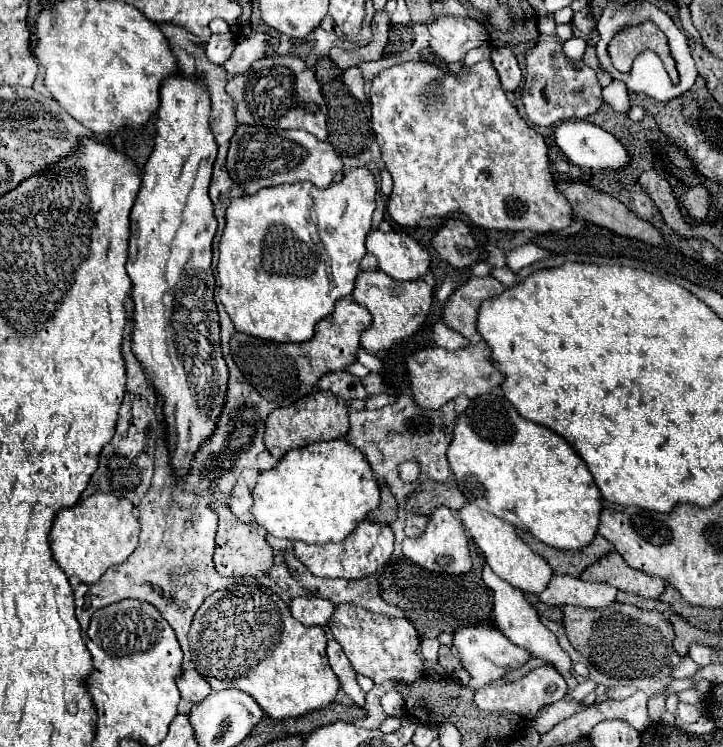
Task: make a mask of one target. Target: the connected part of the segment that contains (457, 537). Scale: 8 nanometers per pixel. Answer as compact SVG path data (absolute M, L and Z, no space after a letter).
M437 508L431 514L429 524L419 538L405 538L403 552L411 562L415 562L431 572L465 574L471 570L471 552L469 552L469 542L467 542L465 530L461 526L461 522L455 518L455 514L447 508Z

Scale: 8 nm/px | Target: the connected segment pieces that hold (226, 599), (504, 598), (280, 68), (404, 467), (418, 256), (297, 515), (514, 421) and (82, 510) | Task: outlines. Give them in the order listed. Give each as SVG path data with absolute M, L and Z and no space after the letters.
M235 584L209 596L193 618L189 646L195 670L213 690L243 690L273 720L325 708L341 686L325 654L323 628L303 626L291 616L289 606L265 586Z
M483 564L483 582L493 590L495 596L495 620L497 626L503 634L507 634L507 638L513 644L519 644L521 648L527 648L529 652L535 652L535 658L543 658L543 660L551 660L551 664L565 676L567 684L569 684L569 692L577 686L577 680L571 678L571 658L563 652L563 648L559 648L559 642L555 640L555 636L551 636L551 630L547 630L541 622L537 612L531 608L531 604L525 600L523 592L519 592L517 588L513 588L511 584L503 582L487 564Z
M273 56L257 60L245 74L227 82L227 92L237 104L237 122L281 130L307 130L317 140L327 138L327 104L315 72L297 56Z
M407 460L407 462L399 464L397 472L399 472L399 478L401 478L405 484L407 484L407 482L413 482L413 480L417 480L415 476L419 476L419 462L417 462L417 460Z
M369 232L367 252L379 260L379 270L403 282L423 278L431 266L431 256L423 244L399 232Z
M345 438L329 440L329 442L315 442L311 446L291 450L277 466L269 472L259 474L259 482L253 490L253 514L259 526L263 526L269 534L277 538L325 544L325 542L341 542L345 540L359 522L367 518L369 512L379 508L379 482L365 458L365 454L351 446Z
M501 388L475 398L469 408L459 414L447 458L463 496L471 504L477 504L481 510L487 510L515 528L533 534L543 544L559 550L581 550L595 538L603 500L589 468L559 434L525 420L503 396Z
M95 492L57 514L49 544L53 558L69 578L77 576L85 584L95 584L109 566L123 564L129 558L129 554L137 548L137 536L139 522L135 506L127 498Z

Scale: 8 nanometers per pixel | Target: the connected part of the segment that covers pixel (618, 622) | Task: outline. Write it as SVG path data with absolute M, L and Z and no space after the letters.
M613 602L607 608L577 608L563 606L563 624L567 638L591 666L613 678L643 678L667 666L673 654L673 626L665 614L657 610L641 610L631 604Z

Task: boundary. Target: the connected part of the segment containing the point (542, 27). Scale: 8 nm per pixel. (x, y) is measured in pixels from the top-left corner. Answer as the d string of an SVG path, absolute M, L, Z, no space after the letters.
M547 13L544 17L538 19L538 30L542 34L554 35L555 34L555 20L553 14Z

